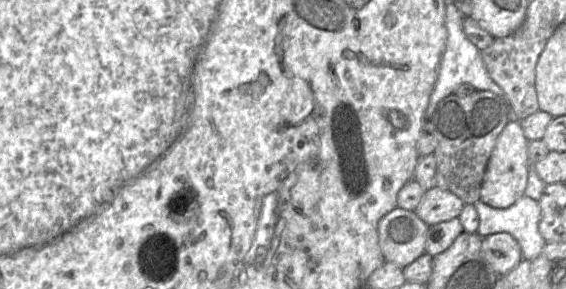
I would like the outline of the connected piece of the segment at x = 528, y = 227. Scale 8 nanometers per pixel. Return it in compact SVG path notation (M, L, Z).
M524 195L507 209L492 208L480 200L474 206L479 215L479 236L506 232L518 242L523 259L532 261L541 254L546 242L539 232L538 201Z

